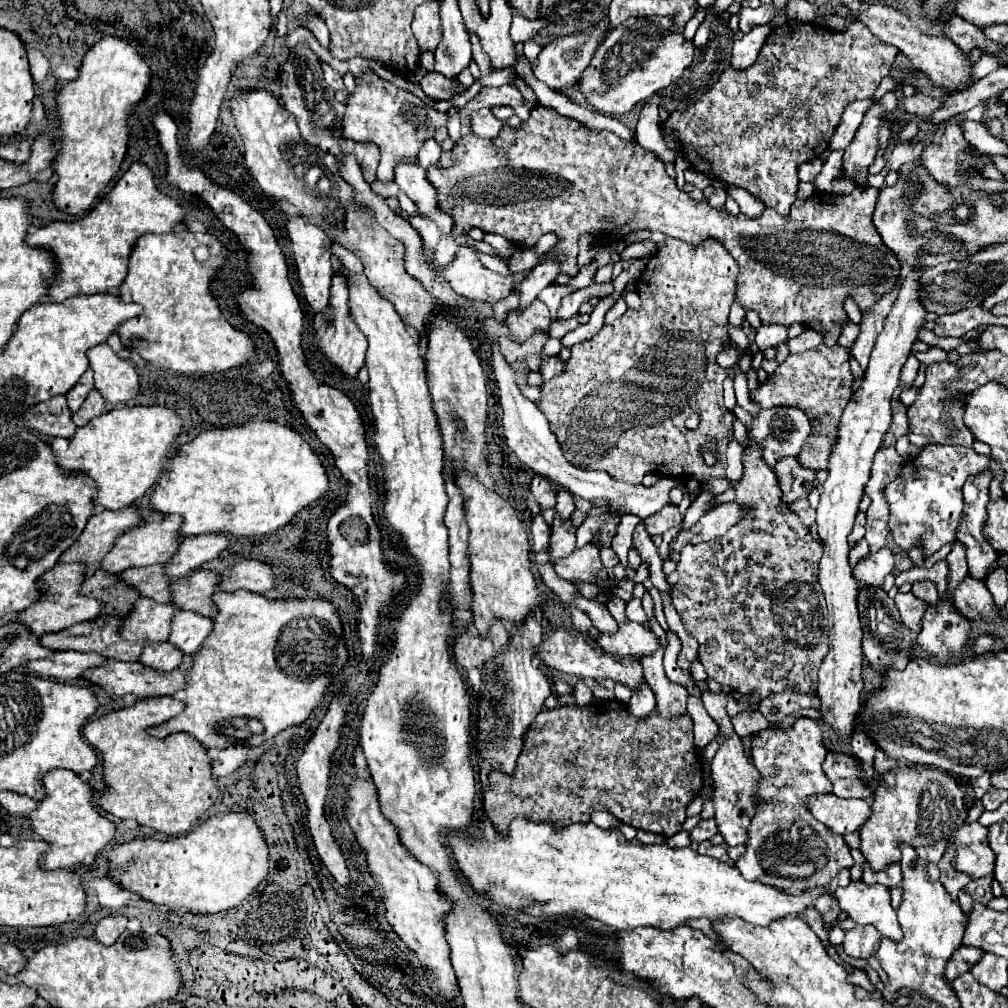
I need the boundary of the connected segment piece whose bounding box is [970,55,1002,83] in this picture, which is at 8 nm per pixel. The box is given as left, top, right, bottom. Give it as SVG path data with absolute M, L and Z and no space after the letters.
M982 55L982 57L974 63L974 67L972 67L970 81L976 83L976 81L980 81L982 77L986 77L988 73L992 73L992 71L996 71L996 69L1000 69L1000 67L1002 67L1002 65L998 65L998 59L996 59L996 57Z

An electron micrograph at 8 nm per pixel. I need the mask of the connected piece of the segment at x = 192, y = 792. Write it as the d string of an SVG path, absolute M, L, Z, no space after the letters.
M170 697L142 699L132 707L92 719L82 731L84 739L98 749L102 759L106 789L100 795L100 807L114 817L134 819L144 827L172 837L186 835L218 797L212 765L202 745L183 732L166 739L156 739L146 733L146 729L176 717L180 711L182 701Z

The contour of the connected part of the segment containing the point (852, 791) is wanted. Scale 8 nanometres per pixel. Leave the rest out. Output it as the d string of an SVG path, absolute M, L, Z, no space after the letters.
M828 753L822 763L822 771L832 783L832 793L844 799L870 801L880 779L880 775L874 775L874 781L870 781L870 785L862 785L862 779L858 777L858 761L844 753Z

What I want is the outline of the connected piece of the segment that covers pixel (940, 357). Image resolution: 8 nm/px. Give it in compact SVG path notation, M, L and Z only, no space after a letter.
M930 347L925 352L912 352L912 354L921 362L928 365L948 359L948 353L939 347Z

